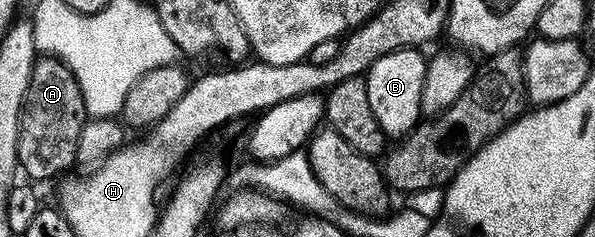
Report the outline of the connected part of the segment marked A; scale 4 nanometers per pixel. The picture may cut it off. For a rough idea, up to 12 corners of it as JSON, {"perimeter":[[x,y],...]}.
{"perimeter":[[40,55],[19,119],[22,175],[74,169],[88,119],[73,70]]}

